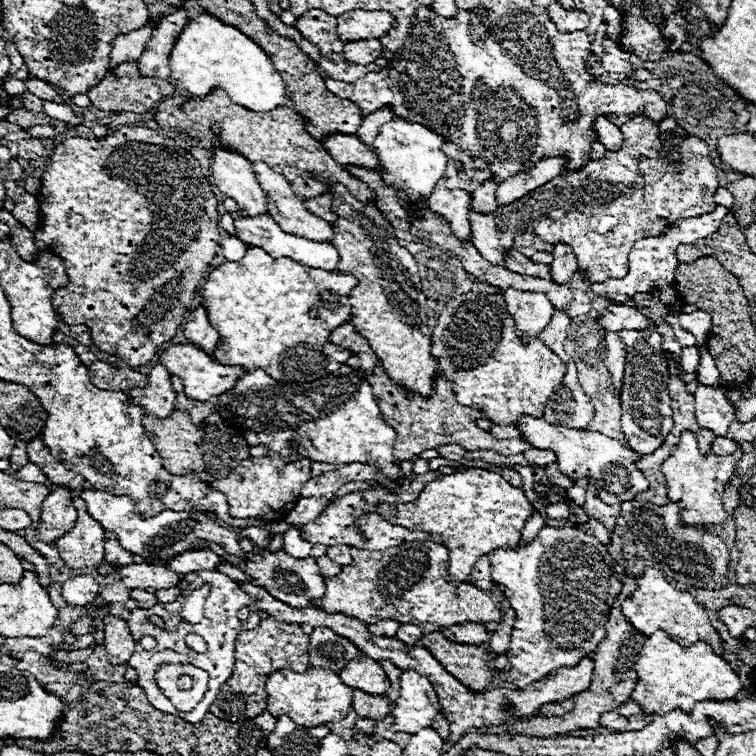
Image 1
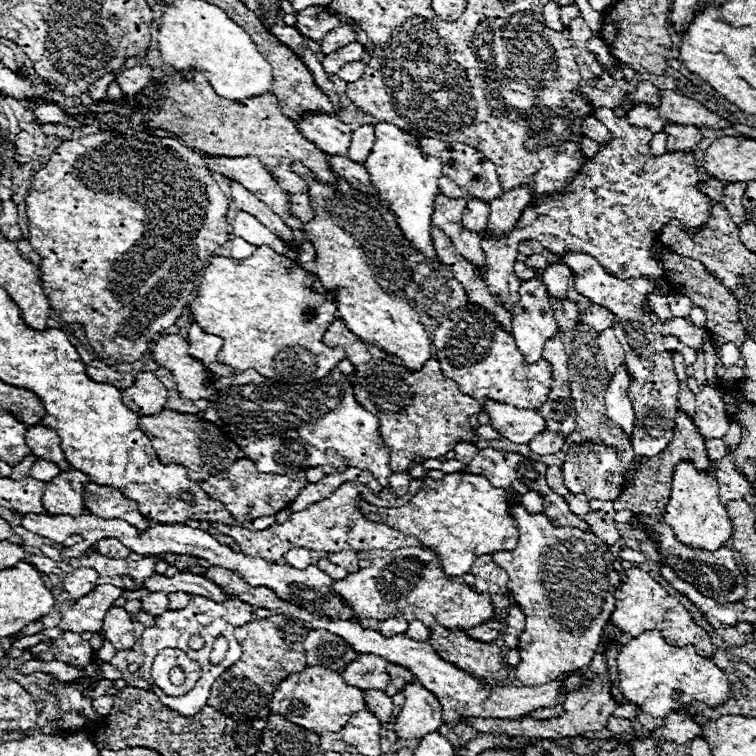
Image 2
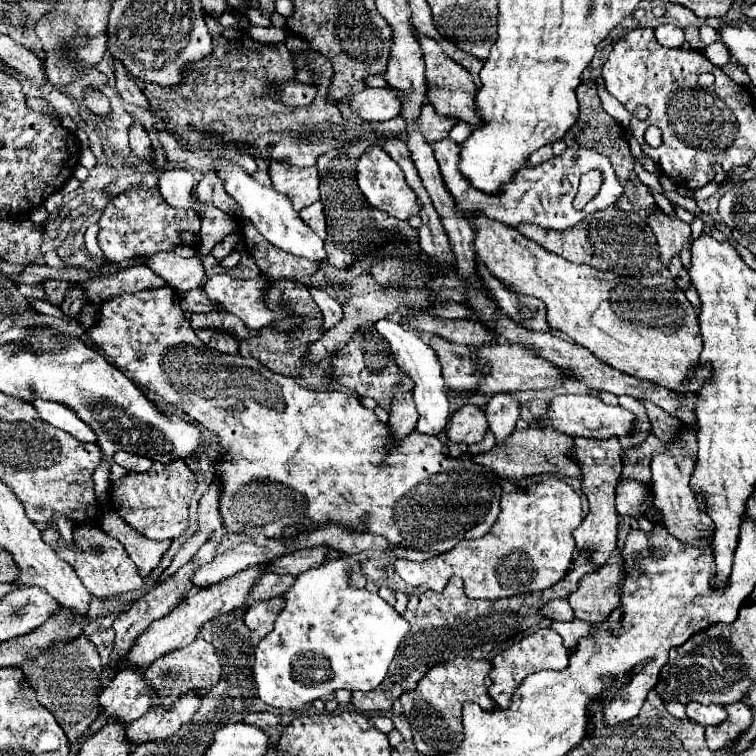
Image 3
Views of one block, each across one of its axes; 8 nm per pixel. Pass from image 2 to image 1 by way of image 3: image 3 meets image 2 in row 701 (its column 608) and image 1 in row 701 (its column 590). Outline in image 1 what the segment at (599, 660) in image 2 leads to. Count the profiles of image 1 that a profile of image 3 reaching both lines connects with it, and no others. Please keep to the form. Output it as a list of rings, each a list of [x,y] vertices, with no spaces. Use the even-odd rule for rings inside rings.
[[[622,588],[622,592],[618,594],[618,600],[612,604],[610,610],[610,618],[608,618],[608,626],[606,626],[606,638],[596,646],[592,662],[594,662],[594,670],[592,670],[592,684],[588,690],[578,692],[572,696],[574,700],[574,710],[570,710],[568,714],[560,716],[560,718],[530,718],[530,720],[522,720],[514,726],[508,728],[510,734],[526,734],[526,736],[556,736],[556,734],[564,734],[570,730],[586,730],[586,728],[598,728],[600,726],[600,716],[604,712],[612,712],[616,710],[620,704],[624,704],[636,684],[636,670],[634,670],[634,662],[636,662],[636,654],[640,652],[642,644],[644,644],[644,634],[640,634],[634,626],[630,626],[620,610],[620,602],[624,598],[628,598],[628,594],[632,594],[632,590],[636,588]]]

